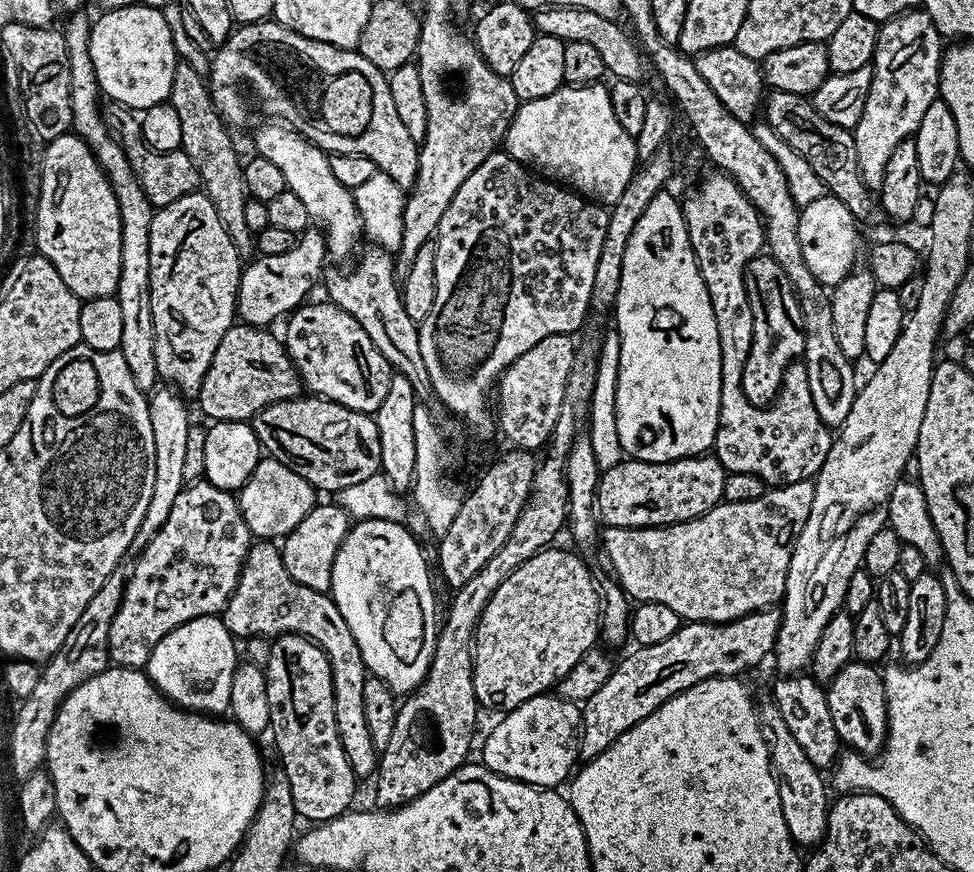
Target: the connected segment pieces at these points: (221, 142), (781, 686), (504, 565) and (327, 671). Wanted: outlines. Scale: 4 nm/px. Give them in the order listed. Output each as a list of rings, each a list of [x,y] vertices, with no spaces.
[[[177,63],[167,103],[174,106],[180,119],[180,148],[186,158],[194,162],[200,175],[200,188],[210,198],[210,202],[214,202],[214,210],[218,210],[218,218],[222,218],[222,226],[226,226],[240,257],[251,257],[254,252],[254,234],[245,221],[244,201],[248,187],[244,181],[244,170],[238,166],[238,157],[234,154],[233,143],[227,134],[228,124],[212,101],[212,90],[208,87],[207,79],[194,70],[193,66]]]
[[[784,674],[779,679],[770,692],[770,698],[778,706],[782,722],[786,722],[790,734],[798,738],[798,746],[802,746],[806,758],[810,758],[816,768],[831,769],[842,755],[842,745],[838,730],[834,730],[834,718],[830,718],[825,685],[811,674]]]
[[[581,335],[576,344],[576,353],[574,354],[574,362],[570,366],[570,378],[566,378],[566,394],[562,394],[562,410],[558,413],[558,422],[554,422],[554,430],[548,436],[548,443],[544,445],[542,451],[539,453],[536,469],[534,470],[534,480],[532,482],[532,489],[528,495],[526,506],[522,510],[522,514],[518,514],[518,522],[514,522],[514,530],[510,530],[510,538],[506,538],[506,542],[502,542],[502,547],[499,548],[498,554],[494,554],[494,558],[490,558],[490,562],[486,562],[486,566],[482,566],[482,570],[478,570],[478,574],[474,574],[474,578],[470,578],[470,582],[466,582],[466,586],[455,589],[451,593],[452,601],[448,604],[448,613],[443,613],[442,623],[439,625],[436,634],[436,645],[434,646],[434,654],[430,658],[430,666],[424,681],[416,687],[412,692],[407,693],[403,697],[402,703],[396,709],[396,721],[394,722],[394,735],[390,738],[389,744],[386,746],[384,752],[379,753],[378,763],[374,773],[374,781],[377,788],[377,802],[381,809],[395,810],[404,804],[408,804],[414,798],[418,798],[426,790],[430,790],[434,786],[438,786],[438,782],[445,780],[450,774],[454,774],[454,770],[458,770],[469,759],[468,751],[472,748],[472,735],[476,732],[476,715],[482,712],[479,704],[476,703],[476,695],[474,694],[474,682],[472,681],[472,645],[476,643],[476,627],[480,621],[482,610],[486,608],[486,602],[490,602],[490,598],[494,594],[494,590],[498,590],[498,586],[502,586],[502,582],[506,578],[510,578],[510,574],[514,574],[514,570],[518,570],[518,566],[522,566],[522,562],[526,562],[530,558],[534,558],[534,554],[538,554],[543,548],[549,547],[553,543],[552,540],[561,531],[565,531],[568,522],[568,486],[567,478],[567,458],[571,452],[572,444],[575,443],[578,433],[582,428],[582,421],[588,415],[588,409],[592,407],[592,395],[594,394],[594,382],[598,378],[598,358],[600,357],[600,345],[602,343],[601,337],[584,336]]]
[[[285,632],[271,641],[268,664],[264,668],[266,678],[266,698],[270,702],[270,737],[276,743],[280,755],[282,774],[290,782],[290,794],[294,794],[294,810],[301,821],[323,822],[338,818],[349,811],[351,798],[358,785],[350,762],[342,751],[342,741],[338,738],[338,722],[334,718],[334,682],[332,667],[323,650],[312,640],[299,636],[296,632]]]

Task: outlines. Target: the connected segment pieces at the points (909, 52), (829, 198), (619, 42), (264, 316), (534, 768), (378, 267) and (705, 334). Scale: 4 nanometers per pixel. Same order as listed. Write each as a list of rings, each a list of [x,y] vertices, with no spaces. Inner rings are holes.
[[[909,10],[893,20],[880,24],[880,33],[876,49],[872,55],[872,81],[870,94],[866,94],[866,106],[862,106],[862,118],[858,126],[851,129],[854,138],[854,154],[858,154],[858,170],[869,190],[879,190],[882,186],[882,174],[886,174],[886,162],[890,162],[892,151],[904,140],[916,135],[918,126],[922,126],[922,117],[926,109],[935,102],[940,94],[940,57],[944,54],[940,31],[934,26],[930,14],[923,10]]]
[[[826,194],[818,198],[818,202],[810,202],[810,206],[800,209],[800,225],[798,238],[802,242],[802,254],[806,258],[806,266],[816,279],[825,286],[841,284],[853,271],[856,260],[856,243],[860,236],[856,233],[858,221],[852,211],[836,196]]]
[[[554,6],[553,8],[535,9],[534,23],[539,35],[553,36],[563,40],[565,44],[587,42],[602,57],[605,73],[609,77],[635,82],[641,79],[639,77],[641,51],[620,22],[606,18],[602,14],[594,14],[594,10],[578,10],[572,6]]]
[[[309,226],[299,233],[298,239],[293,243],[286,254],[274,254],[273,256],[257,255],[251,261],[252,265],[245,267],[240,274],[240,294],[236,298],[238,316],[245,324],[253,326],[268,326],[271,320],[287,317],[296,311],[301,304],[309,299],[312,287],[324,268],[324,256],[326,257],[326,237],[319,227]]]
[[[555,694],[535,696],[522,702],[513,712],[503,713],[492,733],[485,738],[484,767],[499,776],[533,784],[535,788],[559,789],[559,784],[573,775],[578,764],[581,715],[581,705]]]
[[[369,246],[364,253],[359,253],[360,261],[349,272],[336,272],[328,280],[327,299],[336,304],[346,314],[350,314],[370,334],[370,342],[378,346],[378,350],[386,358],[399,375],[410,378],[410,386],[414,386],[419,403],[430,410],[437,422],[443,421],[446,409],[432,389],[430,374],[426,374],[426,362],[422,362],[420,353],[420,333],[418,325],[406,314],[404,303],[400,300],[401,285],[396,275],[396,262],[393,253],[385,248]]]
[[[665,190],[650,198],[646,210],[642,210],[642,218],[638,218],[634,226],[634,234],[630,234],[630,242],[626,242],[626,254],[622,258],[622,278],[620,292],[616,295],[614,330],[620,335],[620,353],[618,354],[618,382],[616,383],[616,421],[618,422],[618,442],[622,442],[625,457],[661,464],[671,460],[680,460],[683,456],[699,456],[707,453],[715,445],[716,432],[720,428],[720,387],[722,386],[722,366],[720,365],[720,339],[718,326],[714,322],[714,310],[710,306],[710,294],[702,282],[700,268],[696,264],[696,255],[688,237],[688,227],[684,221],[684,209],[679,199],[675,200]]]

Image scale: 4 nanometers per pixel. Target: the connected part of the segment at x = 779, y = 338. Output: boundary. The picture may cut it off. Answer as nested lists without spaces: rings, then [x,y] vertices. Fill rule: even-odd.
[[[761,254],[752,259],[744,271],[744,285],[752,311],[754,330],[752,345],[744,363],[742,390],[751,404],[767,406],[776,399],[790,365],[804,355],[804,319],[797,296],[786,270],[773,256]]]

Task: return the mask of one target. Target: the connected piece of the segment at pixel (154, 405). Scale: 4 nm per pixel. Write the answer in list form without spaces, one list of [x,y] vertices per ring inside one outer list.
[[[160,386],[148,396],[150,410],[150,426],[154,430],[154,494],[150,494],[150,506],[146,506],[146,518],[142,518],[142,526],[138,526],[136,536],[132,539],[132,548],[139,550],[147,546],[162,530],[166,518],[170,518],[170,510],[174,507],[174,498],[186,486],[186,437],[190,435],[193,425],[188,421],[188,408],[185,397],[175,387]]]

